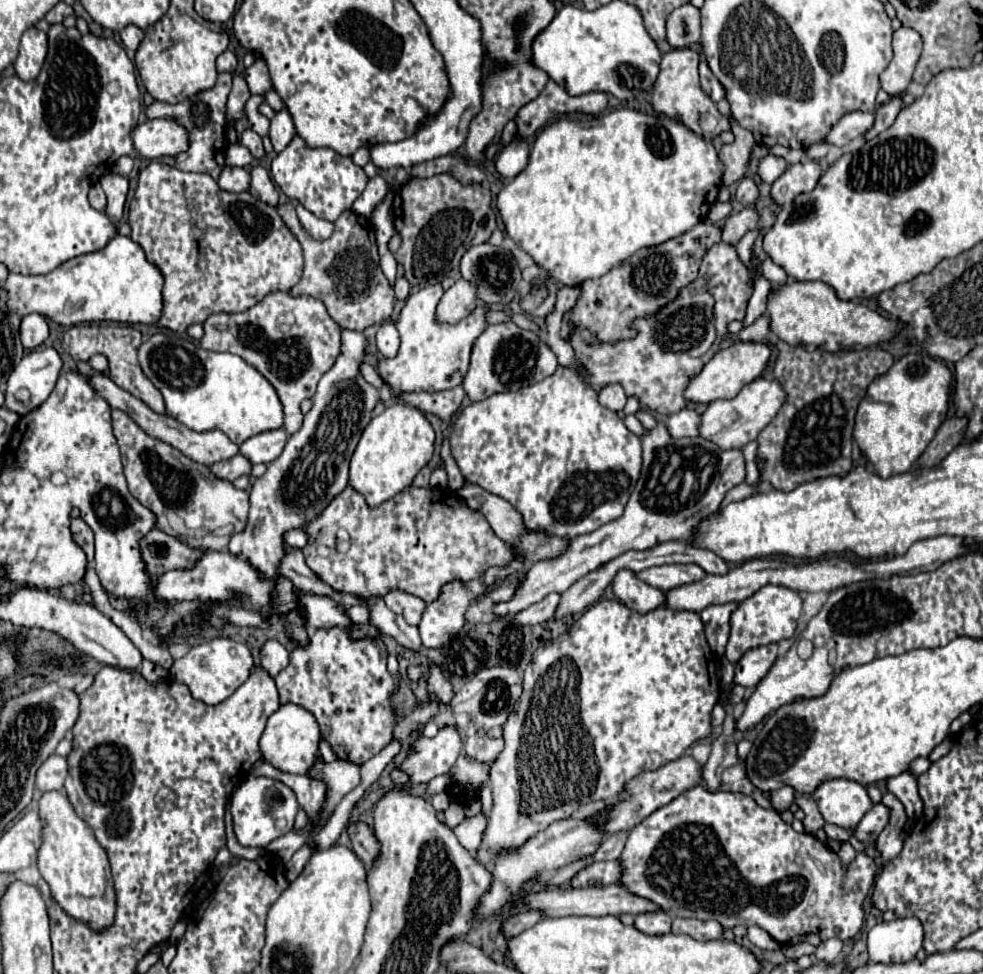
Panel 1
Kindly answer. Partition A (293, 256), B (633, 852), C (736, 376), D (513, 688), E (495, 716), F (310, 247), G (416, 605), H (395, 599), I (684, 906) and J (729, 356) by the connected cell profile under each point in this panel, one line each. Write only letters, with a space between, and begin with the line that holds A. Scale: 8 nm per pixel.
A
B I
C J
D E
F
G H

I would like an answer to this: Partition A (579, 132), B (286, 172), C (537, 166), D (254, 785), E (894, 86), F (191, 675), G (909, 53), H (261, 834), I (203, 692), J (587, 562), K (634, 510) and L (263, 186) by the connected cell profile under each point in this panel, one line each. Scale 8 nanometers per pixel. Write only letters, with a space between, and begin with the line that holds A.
A C
B
D H
E G
F I
J K
L

